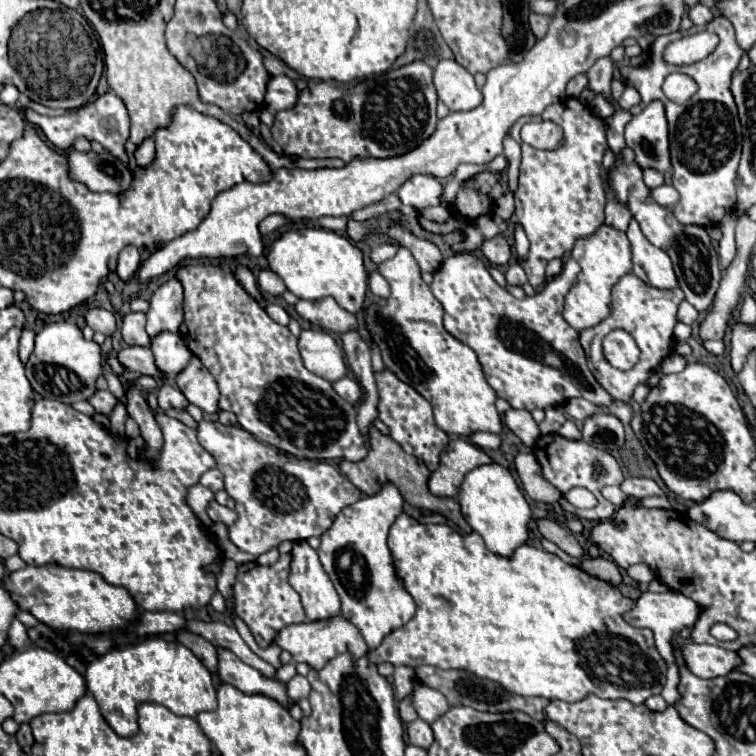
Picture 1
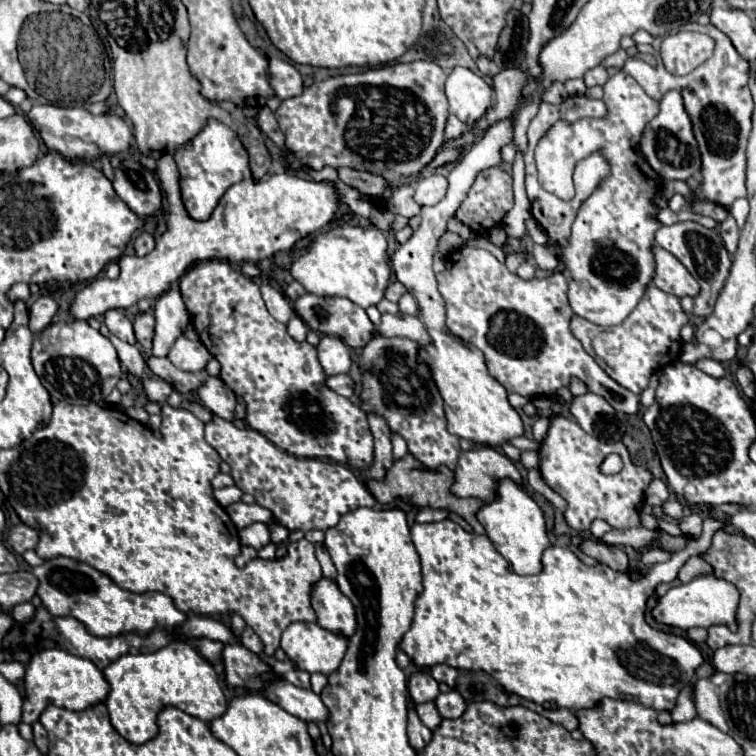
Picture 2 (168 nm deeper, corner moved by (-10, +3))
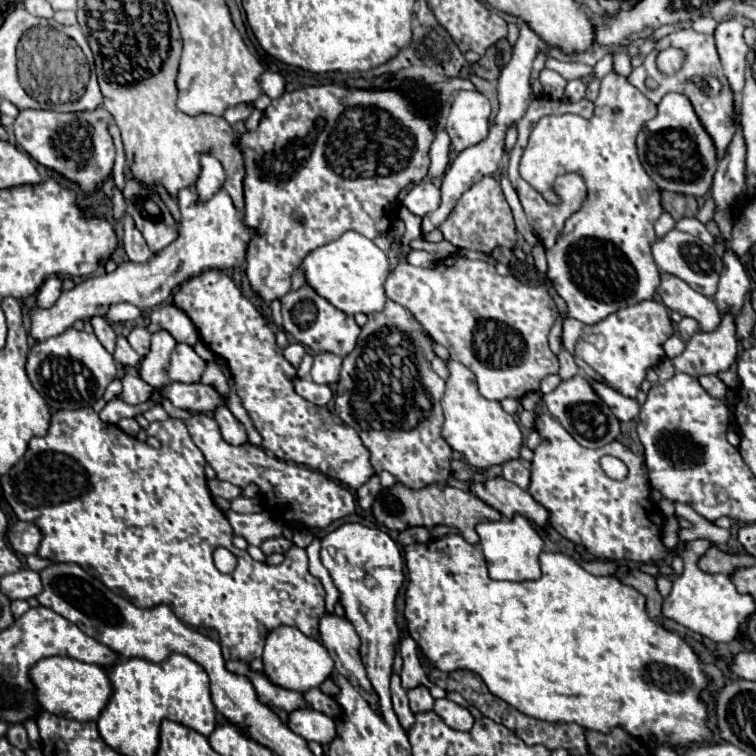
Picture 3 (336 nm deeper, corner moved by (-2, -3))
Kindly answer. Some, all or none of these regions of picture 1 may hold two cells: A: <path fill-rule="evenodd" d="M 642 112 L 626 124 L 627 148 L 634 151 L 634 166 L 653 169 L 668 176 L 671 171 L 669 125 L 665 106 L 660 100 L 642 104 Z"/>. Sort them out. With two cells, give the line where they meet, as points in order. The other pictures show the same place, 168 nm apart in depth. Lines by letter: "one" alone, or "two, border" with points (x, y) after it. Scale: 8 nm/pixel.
A: one

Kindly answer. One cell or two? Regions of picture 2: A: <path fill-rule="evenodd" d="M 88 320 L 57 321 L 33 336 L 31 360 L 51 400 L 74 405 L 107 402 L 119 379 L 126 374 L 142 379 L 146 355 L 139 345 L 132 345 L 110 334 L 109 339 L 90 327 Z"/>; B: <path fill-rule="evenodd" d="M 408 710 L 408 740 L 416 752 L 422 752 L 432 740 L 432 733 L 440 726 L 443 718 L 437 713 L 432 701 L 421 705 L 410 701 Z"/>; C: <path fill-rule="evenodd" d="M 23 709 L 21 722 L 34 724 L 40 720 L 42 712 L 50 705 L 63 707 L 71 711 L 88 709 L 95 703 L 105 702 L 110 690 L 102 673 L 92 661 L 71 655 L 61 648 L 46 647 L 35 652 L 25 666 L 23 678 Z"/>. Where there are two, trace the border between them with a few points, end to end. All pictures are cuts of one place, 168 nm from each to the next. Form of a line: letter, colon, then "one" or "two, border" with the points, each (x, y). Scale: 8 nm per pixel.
A: two, border (109, 338), (109, 341), (115, 348), (120, 365), (125, 372)
B: two, border (415, 705), (414, 710), (417, 717), (432, 731)
C: one

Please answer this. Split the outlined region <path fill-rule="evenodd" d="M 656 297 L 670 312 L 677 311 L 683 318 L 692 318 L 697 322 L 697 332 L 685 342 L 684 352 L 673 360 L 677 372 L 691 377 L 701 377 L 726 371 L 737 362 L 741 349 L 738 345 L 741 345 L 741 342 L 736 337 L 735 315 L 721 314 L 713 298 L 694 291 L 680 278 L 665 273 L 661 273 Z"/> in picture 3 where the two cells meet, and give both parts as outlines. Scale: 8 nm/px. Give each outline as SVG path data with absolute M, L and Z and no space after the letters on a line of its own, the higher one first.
M661 273L661 281L656 297L666 306L670 312L677 311L683 318L692 318L697 322L698 330L702 332L712 332L720 326L722 314L713 298L708 297L698 291L694 291L680 278Z
M724 313L720 326L712 332L697 330L681 355L673 360L680 374L701 377L726 371L737 362L740 340L736 337L735 315Z

